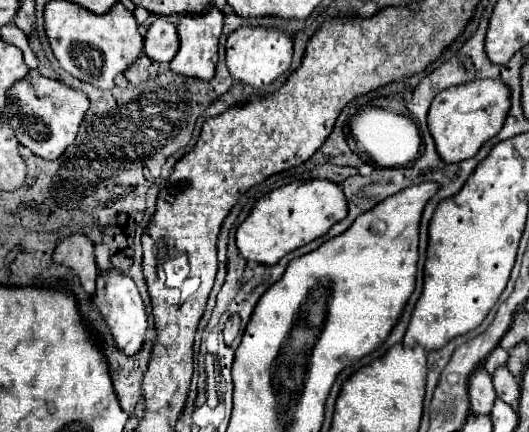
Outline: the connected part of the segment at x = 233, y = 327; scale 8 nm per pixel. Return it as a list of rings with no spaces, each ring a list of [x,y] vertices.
[[[237,314],[231,315],[225,323],[223,339],[226,345],[231,345],[238,336],[240,330],[240,317]]]

